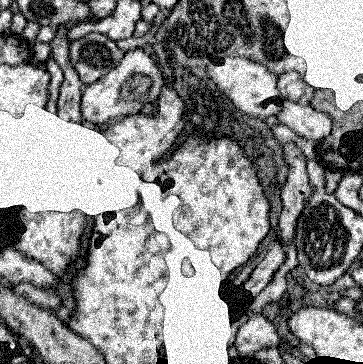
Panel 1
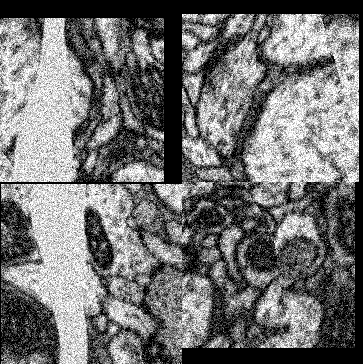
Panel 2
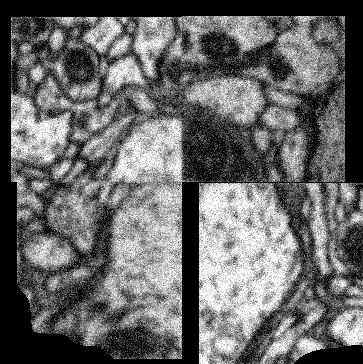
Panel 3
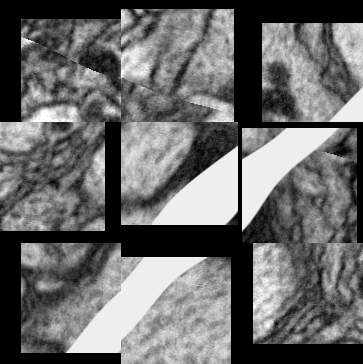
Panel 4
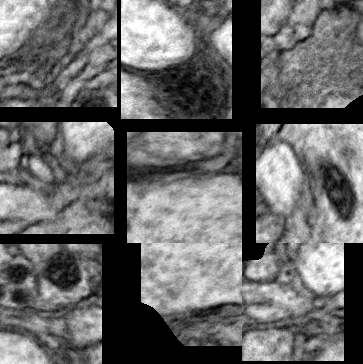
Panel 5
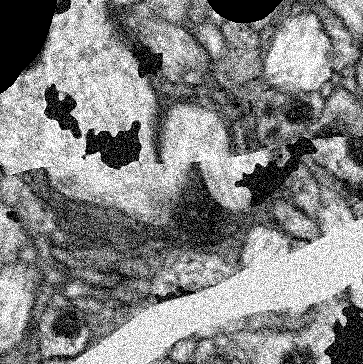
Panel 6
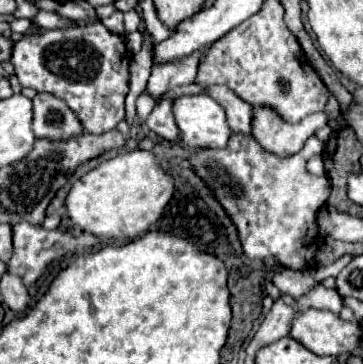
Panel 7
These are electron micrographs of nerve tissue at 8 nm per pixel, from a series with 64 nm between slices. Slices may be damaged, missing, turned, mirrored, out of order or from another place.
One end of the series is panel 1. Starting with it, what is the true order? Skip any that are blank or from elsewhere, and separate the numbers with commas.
1, 2, 3, 4, 5, 6, 7

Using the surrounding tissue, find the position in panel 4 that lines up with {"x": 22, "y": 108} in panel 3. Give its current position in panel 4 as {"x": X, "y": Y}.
{"x": 72, "y": 114}

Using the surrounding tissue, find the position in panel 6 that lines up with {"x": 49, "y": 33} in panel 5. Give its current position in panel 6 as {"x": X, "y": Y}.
{"x": 116, "y": 237}

